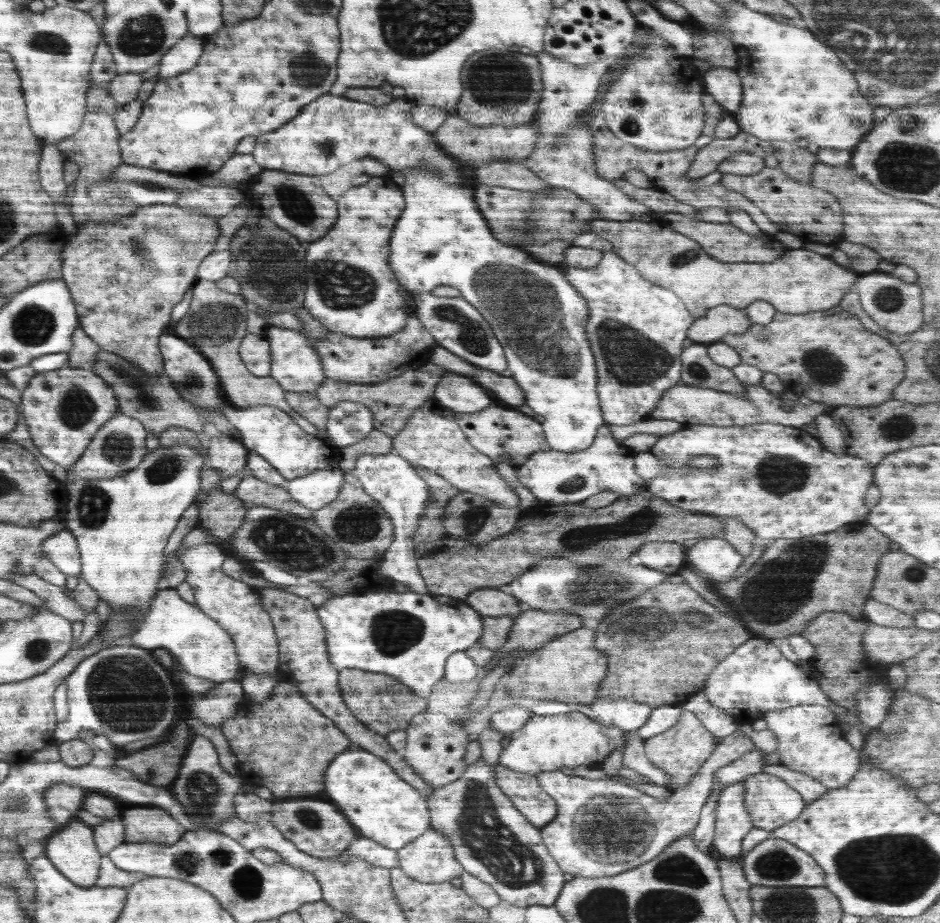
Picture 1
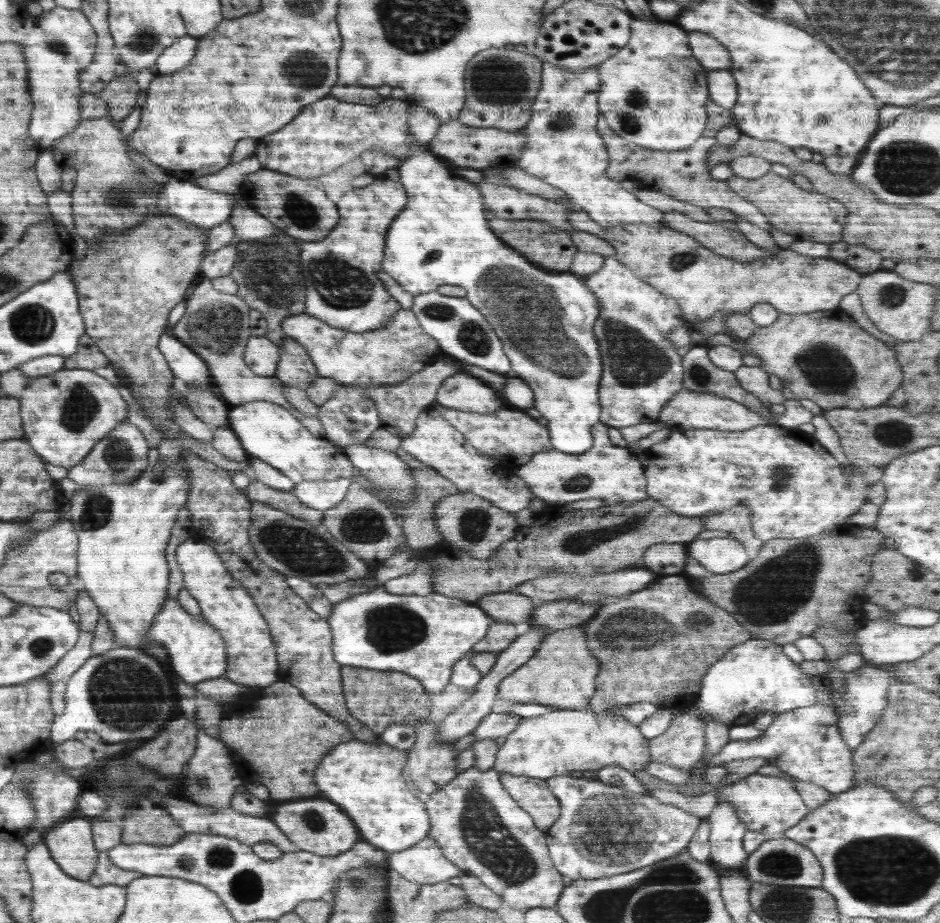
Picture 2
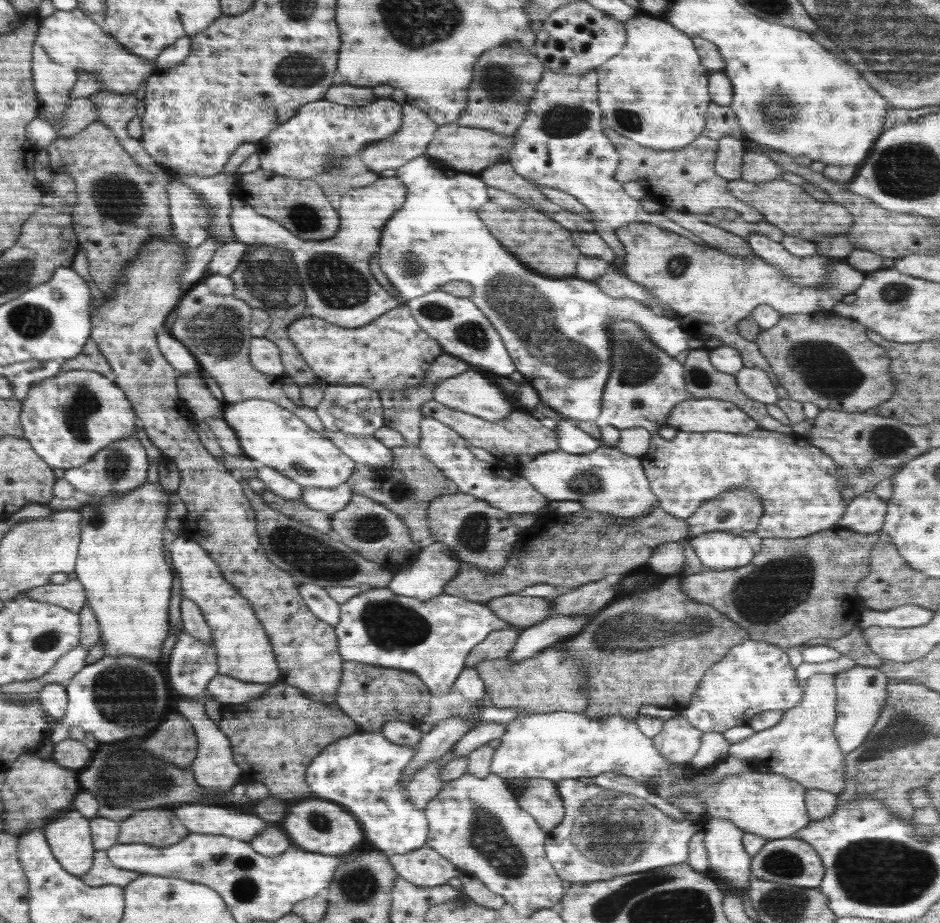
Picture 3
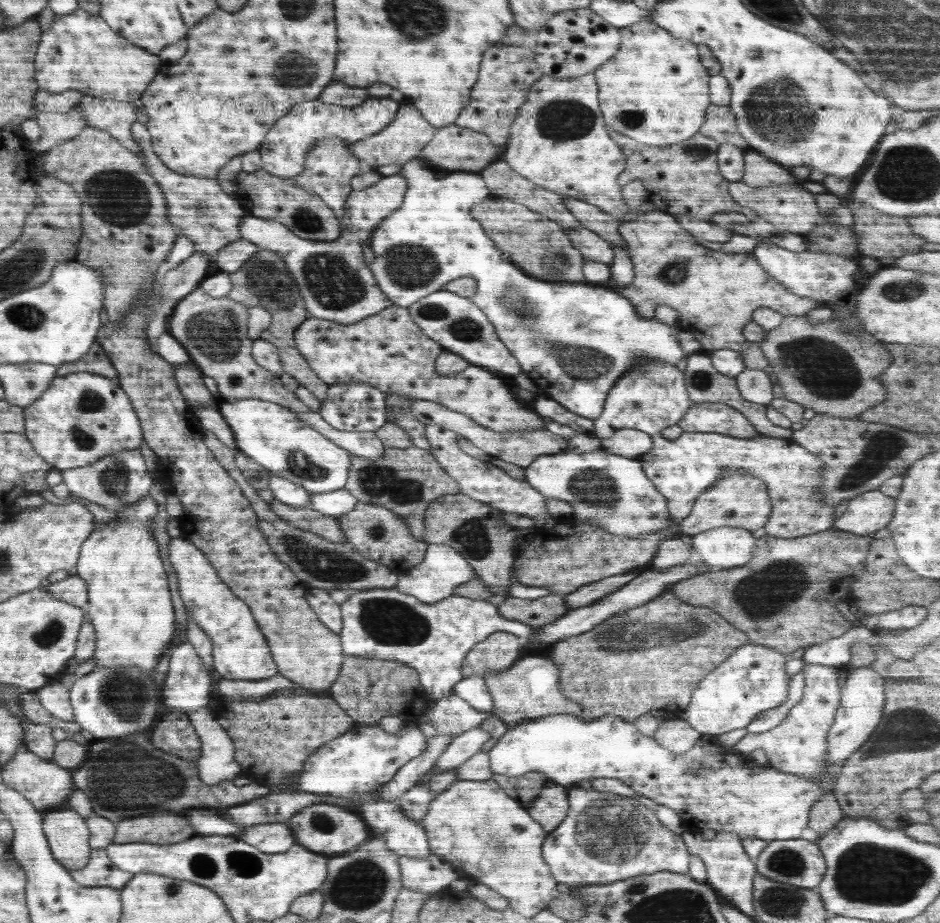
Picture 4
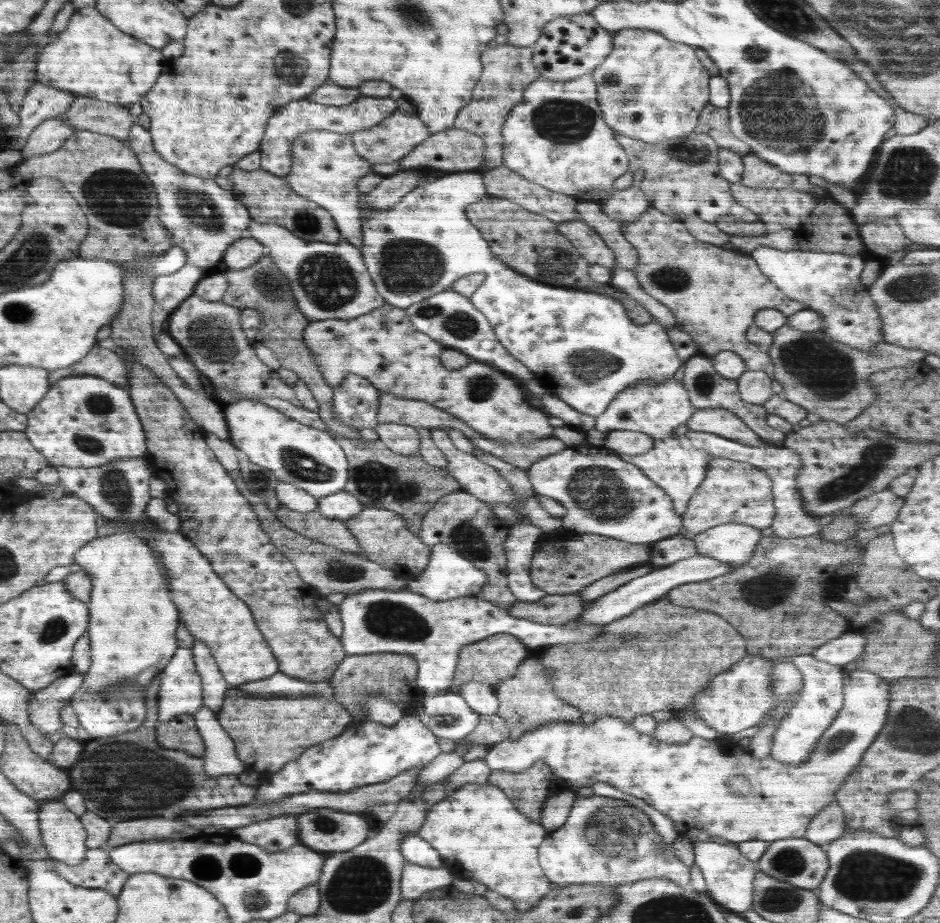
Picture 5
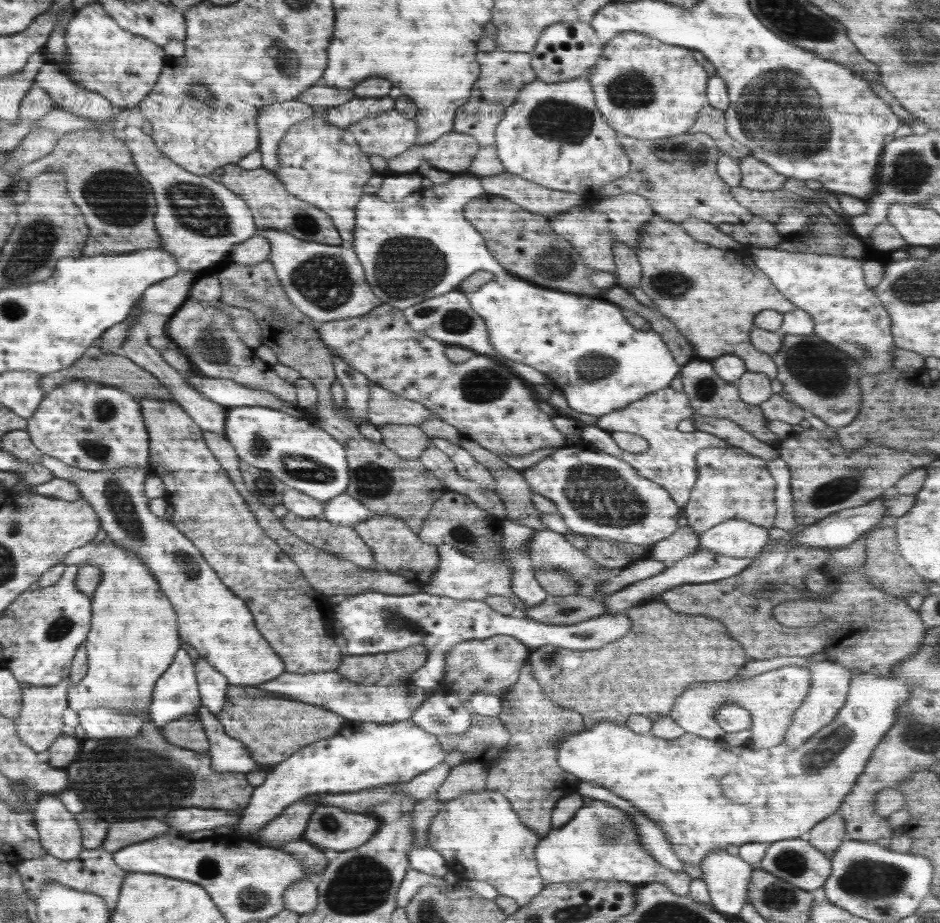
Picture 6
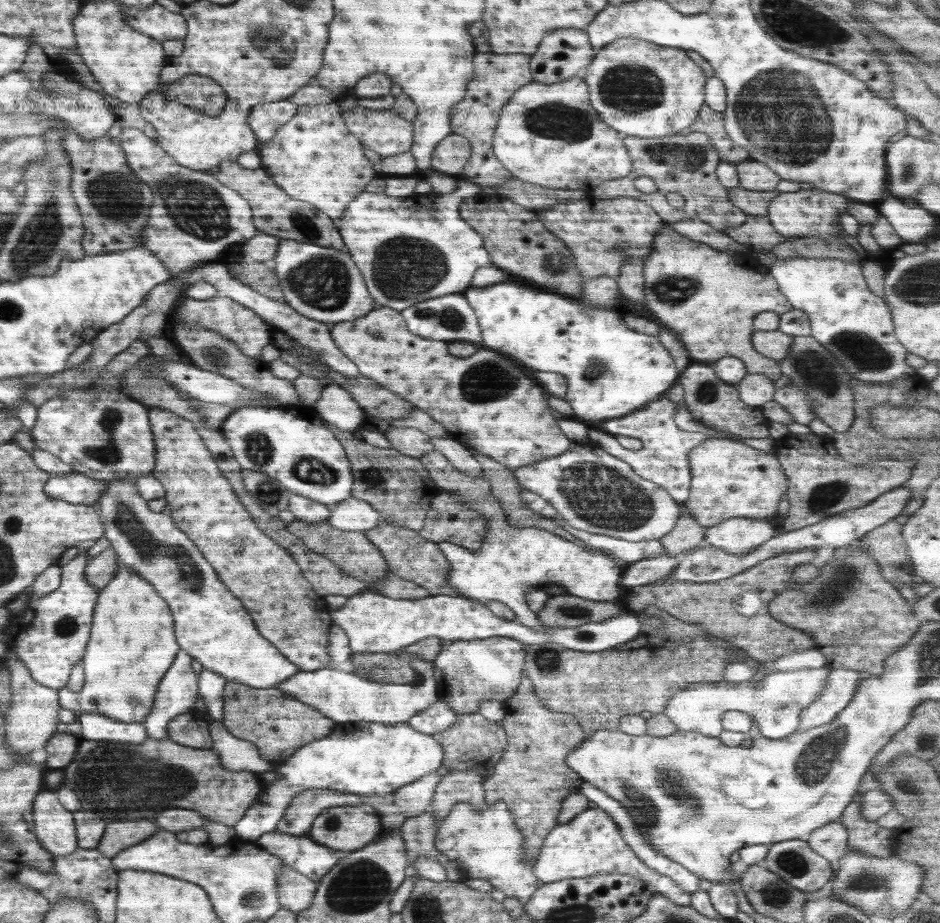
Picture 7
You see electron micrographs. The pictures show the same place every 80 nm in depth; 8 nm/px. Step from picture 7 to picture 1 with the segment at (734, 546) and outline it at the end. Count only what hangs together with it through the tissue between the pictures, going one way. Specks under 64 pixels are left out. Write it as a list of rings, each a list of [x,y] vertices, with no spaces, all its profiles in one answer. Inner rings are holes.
[[[723,536],[701,539],[686,552],[686,562],[697,571],[710,574],[712,582],[726,582],[734,571],[749,561],[738,554]]]

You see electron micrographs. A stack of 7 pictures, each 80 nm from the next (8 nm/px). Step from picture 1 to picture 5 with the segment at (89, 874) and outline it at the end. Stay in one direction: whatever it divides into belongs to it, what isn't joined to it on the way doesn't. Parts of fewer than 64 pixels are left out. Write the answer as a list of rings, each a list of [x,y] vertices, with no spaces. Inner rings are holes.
[[[60,799],[46,801],[37,810],[47,856],[68,866],[84,861],[88,834],[80,816]]]

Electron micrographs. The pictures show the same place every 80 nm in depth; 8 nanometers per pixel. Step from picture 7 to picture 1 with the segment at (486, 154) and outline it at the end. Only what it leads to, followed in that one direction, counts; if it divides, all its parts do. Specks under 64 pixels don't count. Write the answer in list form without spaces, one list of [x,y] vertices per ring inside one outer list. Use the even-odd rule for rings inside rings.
[[[511,48],[484,50],[478,54],[471,54],[463,64],[461,81],[462,96],[458,99],[455,110],[456,114],[464,118],[465,121],[478,126],[518,126],[534,122],[543,89],[540,63],[535,54],[526,55]]]

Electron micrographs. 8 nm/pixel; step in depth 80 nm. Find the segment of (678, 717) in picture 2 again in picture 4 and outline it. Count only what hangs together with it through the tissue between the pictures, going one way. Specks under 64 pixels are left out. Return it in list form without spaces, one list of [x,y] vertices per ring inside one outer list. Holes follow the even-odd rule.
[[[682,718],[662,721],[656,732],[651,736],[660,746],[674,754],[686,754],[701,738],[701,732],[692,728]]]

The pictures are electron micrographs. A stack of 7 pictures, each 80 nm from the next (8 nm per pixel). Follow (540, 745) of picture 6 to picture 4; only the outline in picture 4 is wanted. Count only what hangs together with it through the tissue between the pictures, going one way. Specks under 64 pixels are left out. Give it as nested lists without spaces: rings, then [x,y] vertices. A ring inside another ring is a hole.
[[[546,651],[528,654],[522,657],[512,668],[500,670],[496,674],[484,676],[490,697],[494,699],[493,715],[498,717],[508,729],[519,725],[520,721],[531,721],[535,718],[556,714],[568,714],[579,717],[582,713],[580,704],[568,700],[560,692],[559,670]],[[532,771],[521,778],[508,778],[502,774],[492,774],[491,779],[500,785],[500,788],[510,797],[516,799],[524,808],[539,795],[542,785],[554,783],[548,781],[542,773]]]

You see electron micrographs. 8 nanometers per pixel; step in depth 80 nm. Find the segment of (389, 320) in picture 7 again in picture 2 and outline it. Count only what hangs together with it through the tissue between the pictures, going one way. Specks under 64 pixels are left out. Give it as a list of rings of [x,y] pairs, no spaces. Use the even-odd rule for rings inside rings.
[[[402,308],[384,328],[360,333],[330,326],[306,312],[286,317],[281,327],[286,336],[307,350],[320,377],[346,386],[397,385],[432,364],[441,353],[439,344],[424,332],[415,314]],[[462,370],[442,381],[435,400],[449,409],[480,414],[495,413],[500,407],[509,407],[499,391]]]

